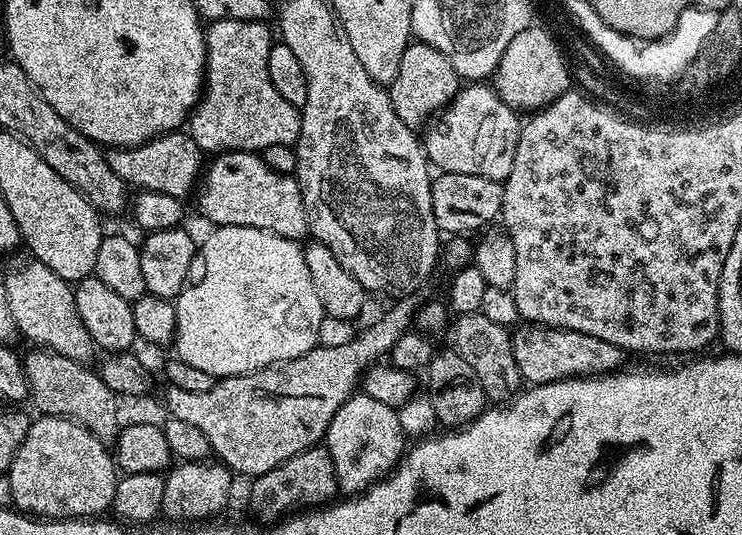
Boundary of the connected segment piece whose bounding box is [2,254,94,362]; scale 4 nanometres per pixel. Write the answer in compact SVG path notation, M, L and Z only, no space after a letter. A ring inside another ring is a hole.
M23 255L15 257L16 265L2 277L6 288L6 302L10 306L16 332L33 340L36 343L33 345L41 349L57 352L71 360L91 361L94 345L86 326L82 326L82 318L78 318L73 285L54 274L50 266L40 263L31 255Z

